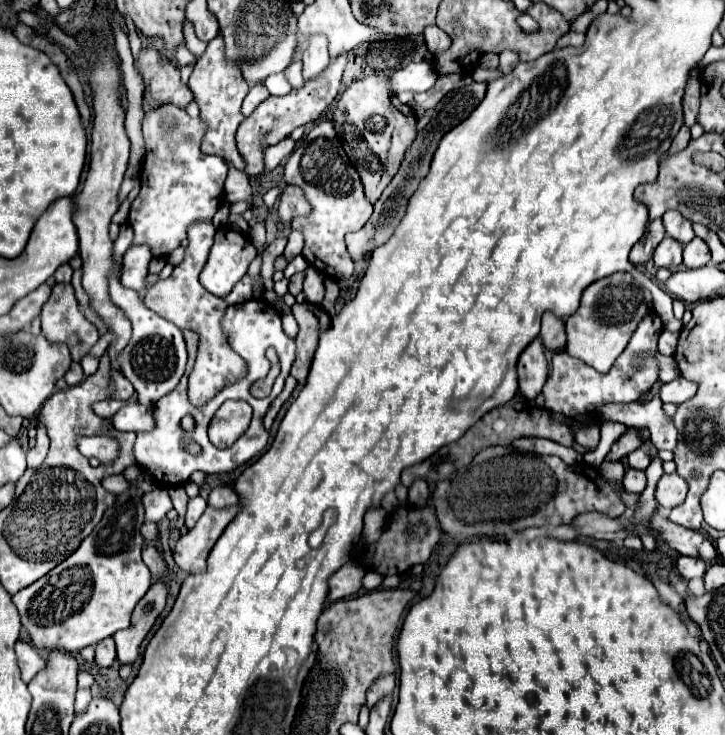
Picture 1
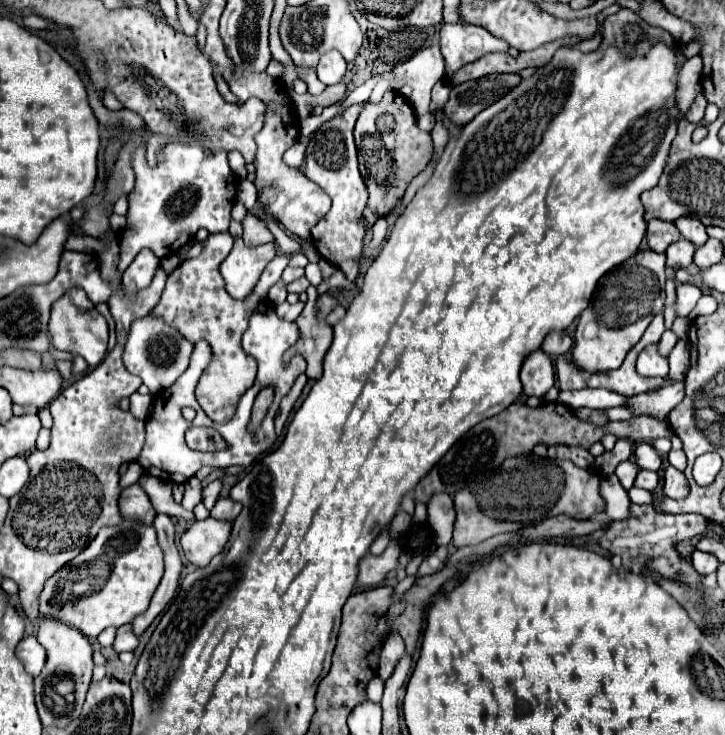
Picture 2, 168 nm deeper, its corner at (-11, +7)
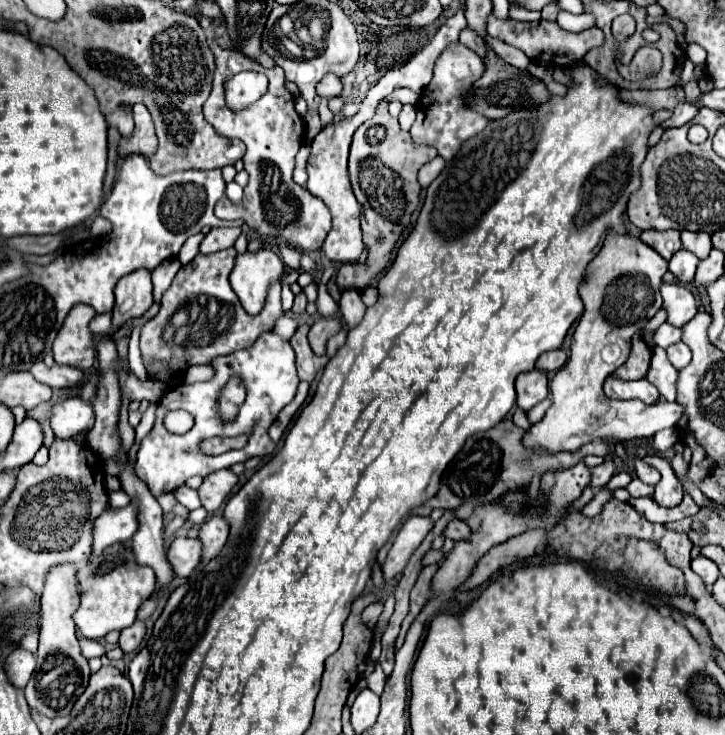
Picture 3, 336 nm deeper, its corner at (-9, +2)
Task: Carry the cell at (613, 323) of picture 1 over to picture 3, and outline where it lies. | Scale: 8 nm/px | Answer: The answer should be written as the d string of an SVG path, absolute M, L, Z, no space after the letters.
M632 233L606 235L600 253L590 261L580 285L584 313L572 335L572 355L550 381L552 407L542 421L524 433L522 445L528 449L544 449L548 453L578 451L594 439L648 439L662 429L676 427L684 413L684 405L678 405L676 401L644 405L638 399L608 399L603 391L604 379L628 359L632 335L638 329L644 329L648 319L652 319L662 307L658 287L662 285L662 275L666 271L668 261L642 243L640 237Z

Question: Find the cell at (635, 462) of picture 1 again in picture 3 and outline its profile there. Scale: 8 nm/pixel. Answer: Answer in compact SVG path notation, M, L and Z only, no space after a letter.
M632 457L634 459L634 465L636 465L636 477L640 479L640 481L644 481L646 485L656 485L658 481L660 481L660 473L656 471L656 469L652 469L652 467L648 467L640 457Z

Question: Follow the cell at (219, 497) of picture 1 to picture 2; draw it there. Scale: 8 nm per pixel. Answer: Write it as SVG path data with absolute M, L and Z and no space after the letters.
M220 496L214 504L214 508L210 510L210 516L220 518L220 520L234 520L240 514L240 510L242 510L240 502L232 502L230 496L226 496L226 498Z

